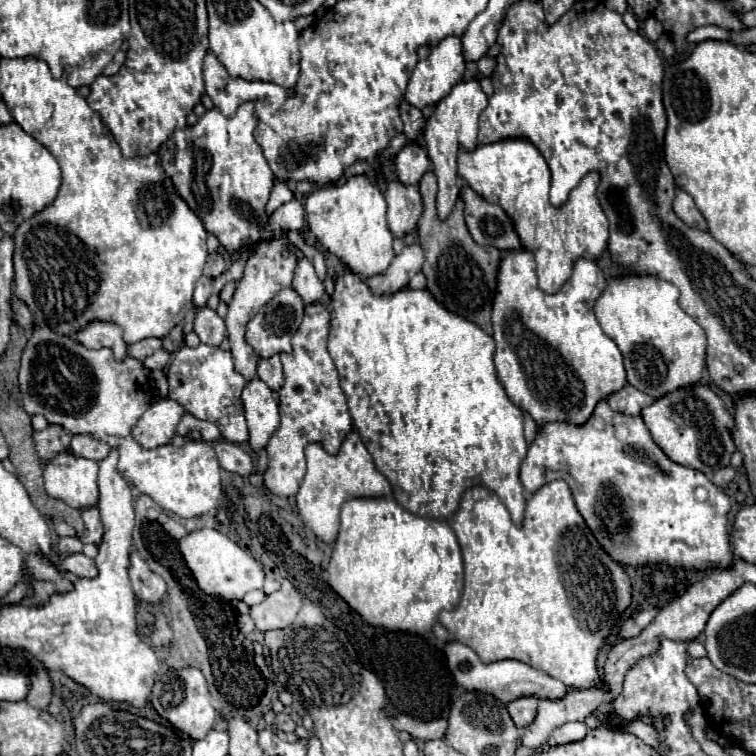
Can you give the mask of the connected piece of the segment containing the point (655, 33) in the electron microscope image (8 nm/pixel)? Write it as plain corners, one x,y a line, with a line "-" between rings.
650,16
650,18
646,18
644,20
644,34
646,34
646,38
650,38
652,42
656,42
658,40
658,36
662,34
662,22
660,20
656,20
654,16

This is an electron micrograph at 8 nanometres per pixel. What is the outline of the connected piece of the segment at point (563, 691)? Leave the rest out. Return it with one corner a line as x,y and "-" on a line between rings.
450,642
446,648
446,660
448,660
448,668
456,680
458,686
466,688
466,690
482,690
482,692
490,692
492,696
498,696
498,700
502,700
504,704
516,700
516,698
524,698
524,696
534,696
540,700
560,700
568,694
568,688
560,682
550,678
548,674
518,662
518,660
500,660
500,662
492,662
492,664
484,664
478,654
462,644
462,642

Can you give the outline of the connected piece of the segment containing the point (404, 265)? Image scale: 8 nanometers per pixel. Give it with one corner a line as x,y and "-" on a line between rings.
412,244
412,246
406,246
402,250
402,254
398,254
390,268
386,270
386,274
380,274
380,276
372,276
372,278
366,278
364,282
368,284
368,288
372,290
372,294
378,294
378,296
392,296
396,294
398,290
402,290
408,280
420,272
420,266
424,262
424,252
418,244

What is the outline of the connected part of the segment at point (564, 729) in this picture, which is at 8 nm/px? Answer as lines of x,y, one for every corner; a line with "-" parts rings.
568,722
556,728
548,740
548,746
560,746
568,742
578,742
588,734
588,726
584,722

